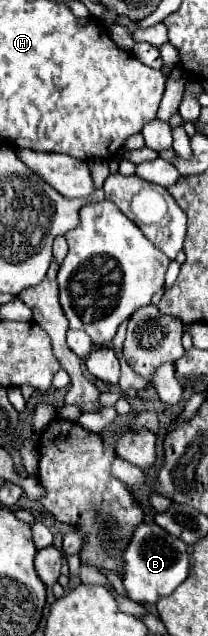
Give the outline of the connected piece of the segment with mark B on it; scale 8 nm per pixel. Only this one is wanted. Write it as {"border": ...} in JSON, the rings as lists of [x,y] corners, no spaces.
{"border":[[[140,523],[122,553],[122,583],[126,595],[136,603],[156,603],[160,595],[170,595],[188,577],[186,543],[172,537],[156,523]]]}

